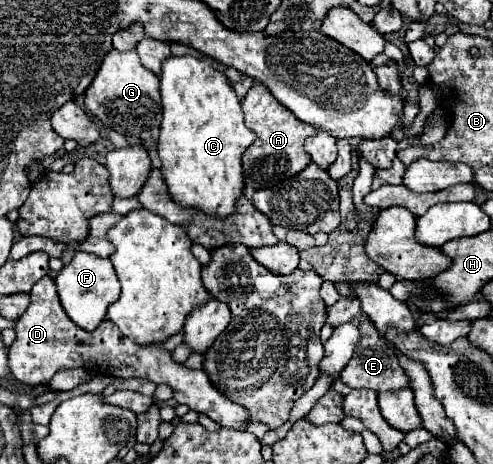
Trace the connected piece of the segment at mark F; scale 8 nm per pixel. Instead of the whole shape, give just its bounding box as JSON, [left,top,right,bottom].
[56,251,120,331]

